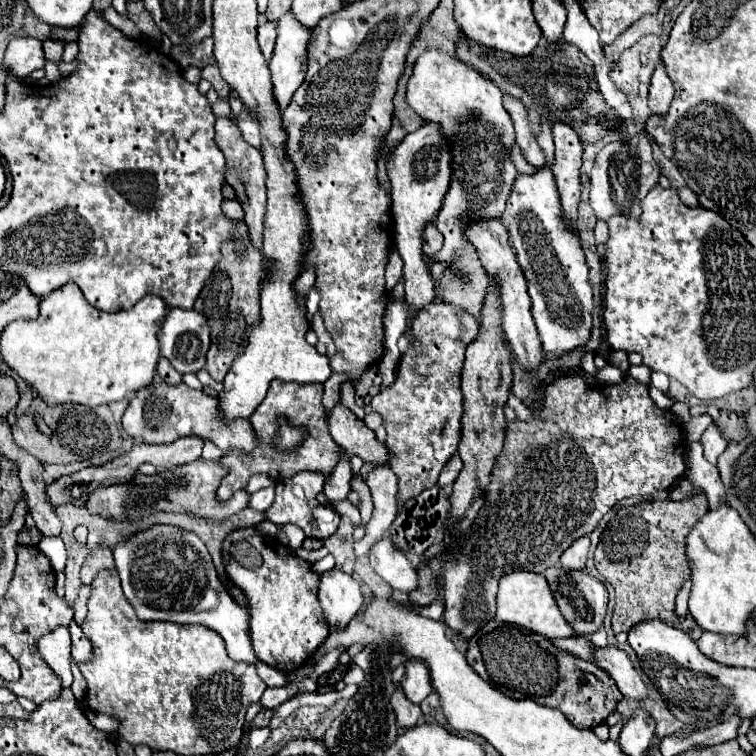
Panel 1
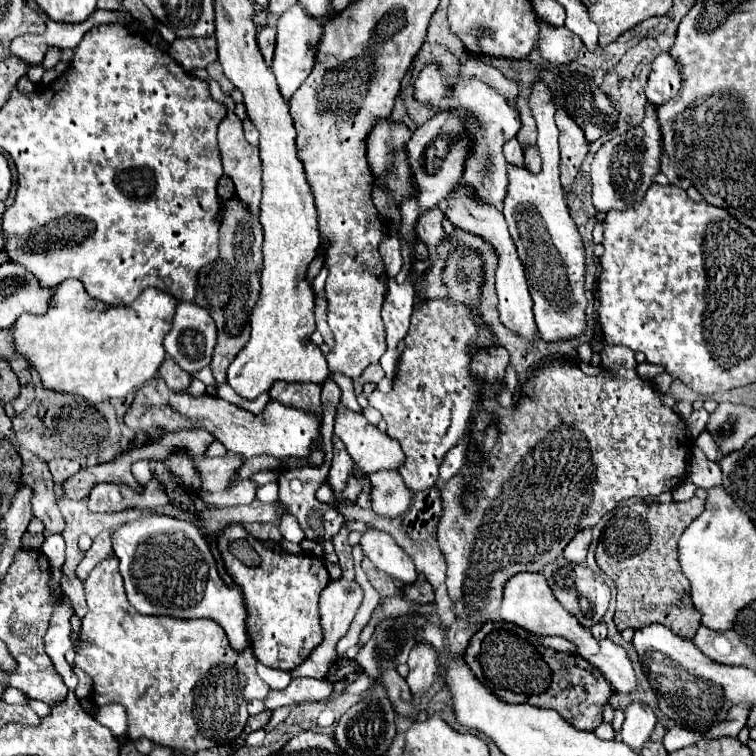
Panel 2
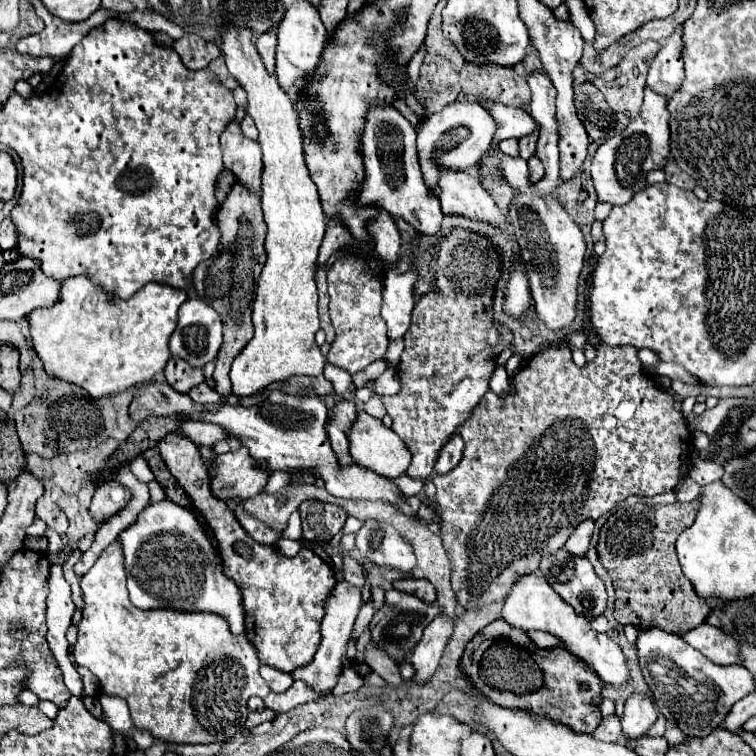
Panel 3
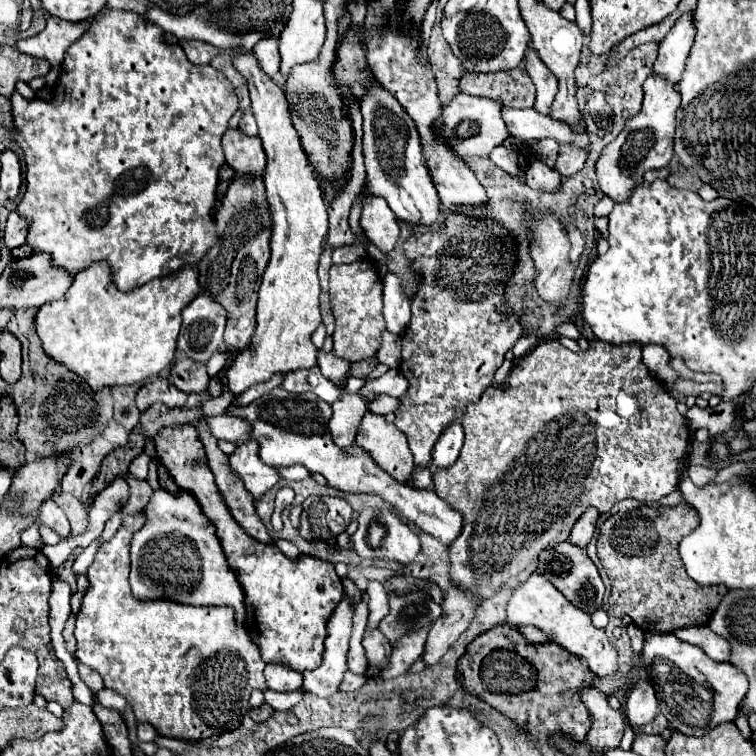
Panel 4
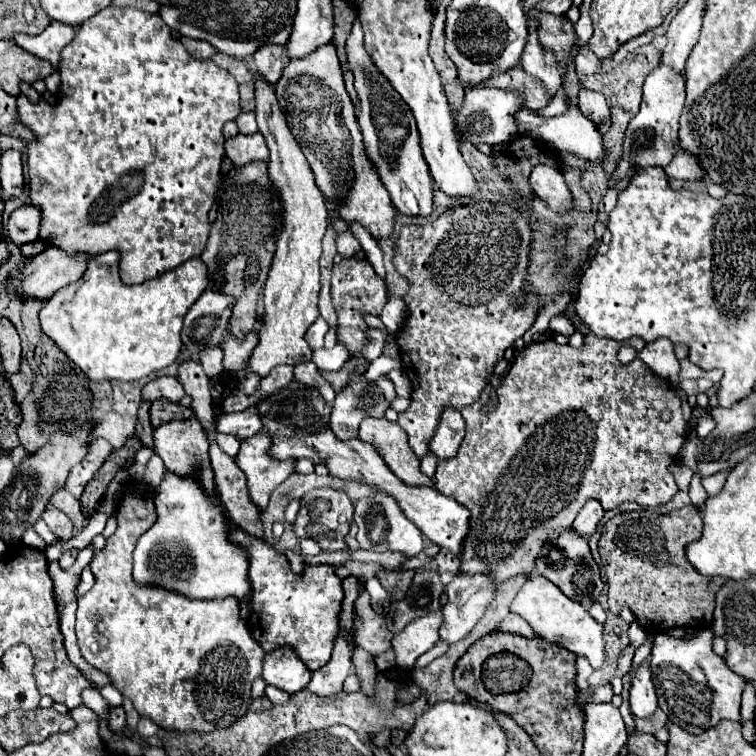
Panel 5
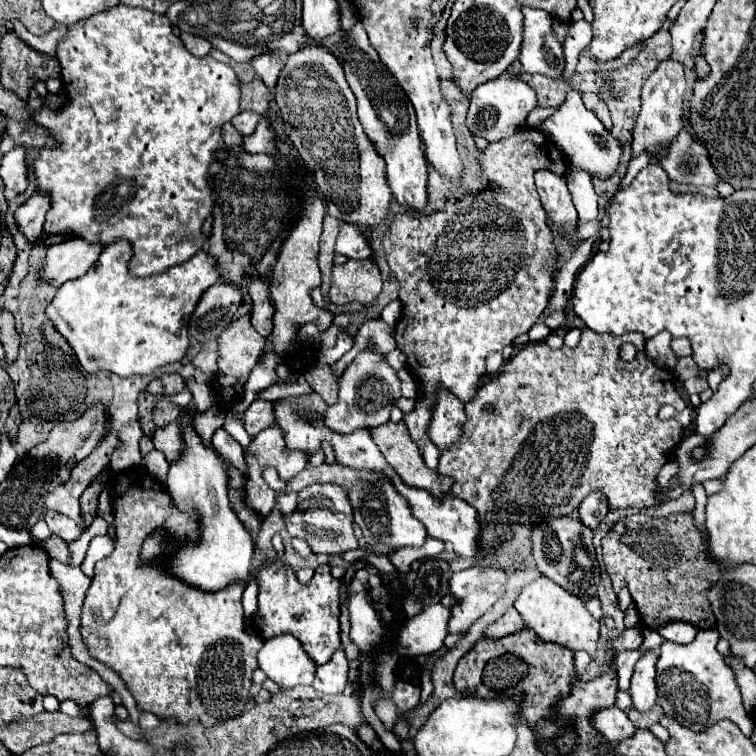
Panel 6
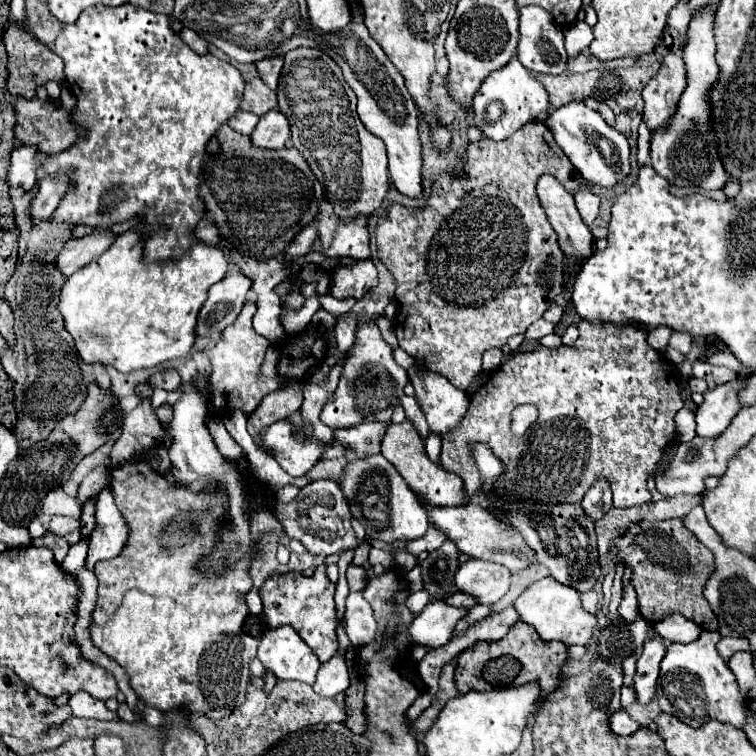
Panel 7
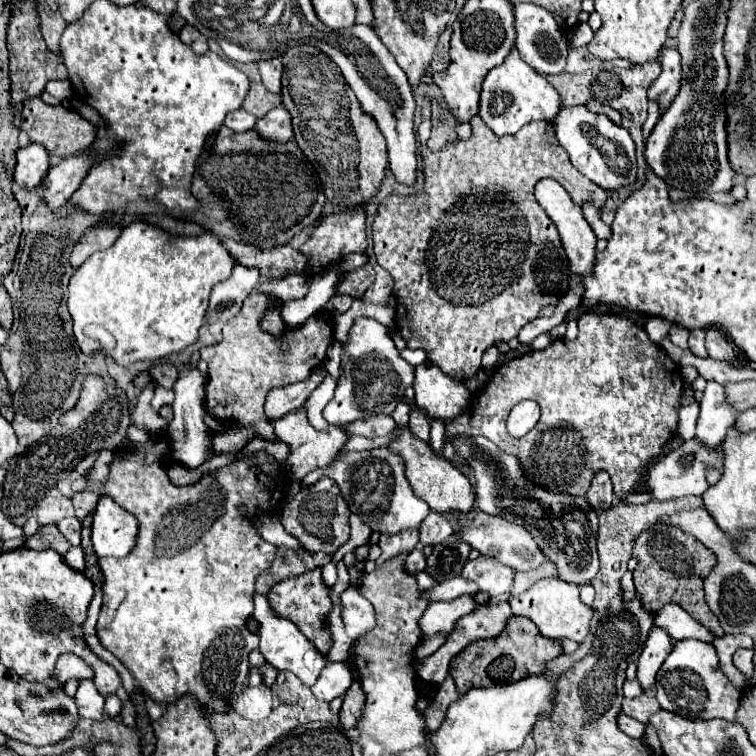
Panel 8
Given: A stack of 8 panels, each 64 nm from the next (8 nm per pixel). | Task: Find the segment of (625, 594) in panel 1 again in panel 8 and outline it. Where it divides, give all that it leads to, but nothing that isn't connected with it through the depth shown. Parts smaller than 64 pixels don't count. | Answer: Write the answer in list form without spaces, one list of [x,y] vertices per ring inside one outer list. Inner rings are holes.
[[[660,524],[648,528],[638,536],[632,556],[640,560],[634,574],[634,586],[648,612],[656,614],[664,604],[678,602],[684,610],[698,618],[698,622],[702,622],[714,636],[724,636],[724,630],[720,628],[716,614],[708,608],[702,590],[704,578],[716,566],[716,558],[714,552],[710,552],[710,548],[702,546],[702,542],[698,542],[692,534]]]

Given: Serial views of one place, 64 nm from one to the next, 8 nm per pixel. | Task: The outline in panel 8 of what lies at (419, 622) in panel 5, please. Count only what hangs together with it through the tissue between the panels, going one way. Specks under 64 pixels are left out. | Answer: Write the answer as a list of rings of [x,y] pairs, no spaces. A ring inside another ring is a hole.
[[[462,594],[450,602],[432,602],[426,608],[426,614],[422,616],[422,632],[424,638],[430,638],[436,632],[450,632],[454,628],[454,622],[476,608],[474,594]]]

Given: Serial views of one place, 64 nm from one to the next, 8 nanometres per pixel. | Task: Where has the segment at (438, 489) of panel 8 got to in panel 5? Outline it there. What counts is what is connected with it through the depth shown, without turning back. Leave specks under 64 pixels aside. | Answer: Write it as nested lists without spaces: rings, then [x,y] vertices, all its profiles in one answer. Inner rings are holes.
[[[366,418],[360,424],[360,434],[364,442],[370,442],[380,456],[386,460],[390,470],[410,486],[432,486],[432,478],[420,472],[420,458],[410,450],[406,432],[386,418]]]

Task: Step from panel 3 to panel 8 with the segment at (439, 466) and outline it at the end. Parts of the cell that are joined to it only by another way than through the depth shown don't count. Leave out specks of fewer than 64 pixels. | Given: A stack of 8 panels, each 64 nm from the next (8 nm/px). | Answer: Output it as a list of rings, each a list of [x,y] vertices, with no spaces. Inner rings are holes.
[[[416,366],[416,404],[426,410],[430,418],[454,420],[470,404],[470,390],[466,384],[454,382],[448,374],[442,374],[438,366]]]

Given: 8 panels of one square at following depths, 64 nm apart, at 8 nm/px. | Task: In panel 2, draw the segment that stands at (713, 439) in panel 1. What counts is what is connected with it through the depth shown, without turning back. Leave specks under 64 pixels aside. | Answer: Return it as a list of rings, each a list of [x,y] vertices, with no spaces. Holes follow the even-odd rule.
[[[700,432],[700,436],[694,440],[694,444],[710,458],[710,460],[716,460],[718,458],[718,446],[716,442],[712,440],[712,436],[708,432]]]

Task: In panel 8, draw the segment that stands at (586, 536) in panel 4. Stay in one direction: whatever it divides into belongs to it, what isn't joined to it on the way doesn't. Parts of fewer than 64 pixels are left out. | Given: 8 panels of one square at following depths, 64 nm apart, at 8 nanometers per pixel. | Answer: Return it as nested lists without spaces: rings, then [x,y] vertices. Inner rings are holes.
[[[604,470],[598,472],[598,474],[592,478],[592,486],[590,486],[590,490],[586,492],[586,498],[590,500],[590,504],[594,506],[596,512],[606,510],[608,506],[612,506],[612,500],[614,500],[612,482],[610,482],[610,476],[608,476]]]

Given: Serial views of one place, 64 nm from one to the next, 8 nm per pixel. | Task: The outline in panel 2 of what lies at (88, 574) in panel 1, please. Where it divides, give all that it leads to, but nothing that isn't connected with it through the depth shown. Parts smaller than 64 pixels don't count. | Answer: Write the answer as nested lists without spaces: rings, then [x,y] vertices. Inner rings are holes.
[[[102,532],[100,538],[94,538],[92,548],[84,554],[82,562],[78,564],[78,568],[76,568],[78,578],[84,580],[88,576],[88,572],[110,554],[110,550],[112,550],[112,532]]]

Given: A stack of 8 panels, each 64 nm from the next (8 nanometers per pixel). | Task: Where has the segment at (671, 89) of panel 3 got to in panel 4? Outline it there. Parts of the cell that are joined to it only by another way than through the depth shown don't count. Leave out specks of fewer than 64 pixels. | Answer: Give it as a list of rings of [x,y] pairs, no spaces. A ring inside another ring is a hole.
[[[686,10],[660,42],[658,58],[654,62],[654,74],[664,76],[670,82],[680,82],[684,62],[694,44],[694,10]]]

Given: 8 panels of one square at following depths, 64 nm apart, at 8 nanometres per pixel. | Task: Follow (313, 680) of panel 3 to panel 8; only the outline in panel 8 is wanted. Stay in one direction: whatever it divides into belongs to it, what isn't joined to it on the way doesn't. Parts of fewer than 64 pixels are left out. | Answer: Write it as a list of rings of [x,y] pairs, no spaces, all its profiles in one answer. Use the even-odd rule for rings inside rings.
[[[328,662],[318,682],[312,686],[312,692],[318,700],[332,702],[334,698],[344,696],[350,684],[352,684],[352,676],[342,662]]]

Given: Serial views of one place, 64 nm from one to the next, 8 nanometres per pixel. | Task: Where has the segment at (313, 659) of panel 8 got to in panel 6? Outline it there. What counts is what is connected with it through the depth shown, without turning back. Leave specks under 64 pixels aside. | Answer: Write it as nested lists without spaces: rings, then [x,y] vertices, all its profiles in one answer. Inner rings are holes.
[[[250,580],[246,590],[244,590],[244,596],[242,596],[242,606],[244,606],[244,612],[246,614],[254,614],[258,610],[258,598],[256,598],[256,582]],[[292,634],[268,638],[258,652],[258,664],[266,676],[282,688],[312,684],[316,674],[314,662],[310,662],[310,656]]]

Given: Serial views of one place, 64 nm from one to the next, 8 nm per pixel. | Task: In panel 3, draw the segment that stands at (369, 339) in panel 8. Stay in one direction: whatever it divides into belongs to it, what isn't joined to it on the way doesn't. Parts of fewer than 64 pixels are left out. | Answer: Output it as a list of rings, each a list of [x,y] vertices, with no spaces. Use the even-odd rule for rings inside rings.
[[[340,400],[338,404],[334,404],[332,408],[332,418],[328,422],[328,436],[332,442],[334,452],[338,454],[338,462],[342,466],[348,466],[352,462],[350,452],[348,452],[348,438],[346,438],[346,430],[350,430],[350,426],[354,424],[354,418],[358,414],[358,406],[352,400]]]

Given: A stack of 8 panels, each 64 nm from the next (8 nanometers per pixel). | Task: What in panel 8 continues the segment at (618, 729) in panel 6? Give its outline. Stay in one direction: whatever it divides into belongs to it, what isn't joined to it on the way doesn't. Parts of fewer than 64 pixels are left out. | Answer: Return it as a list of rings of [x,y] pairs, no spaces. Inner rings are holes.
[[[623,712],[618,716],[618,726],[620,726],[620,730],[622,730],[624,734],[628,734],[630,738],[638,738],[638,740],[642,740],[644,728],[646,728],[642,722],[634,720],[634,718],[629,717]]]

